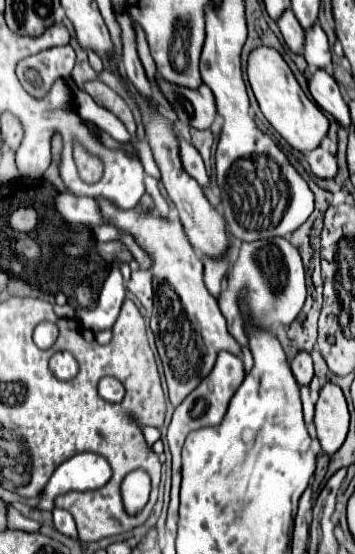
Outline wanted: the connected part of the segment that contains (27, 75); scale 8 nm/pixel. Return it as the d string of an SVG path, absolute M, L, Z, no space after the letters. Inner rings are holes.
M55 46L21 60L17 64L17 78L33 98L43 98L57 78L71 74L73 66L75 50L71 46Z

